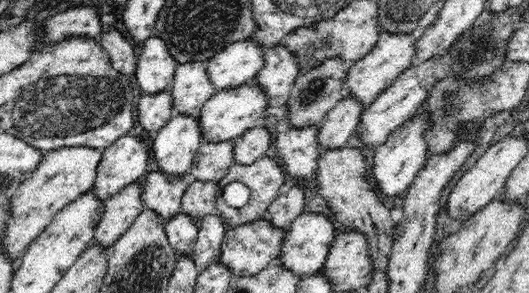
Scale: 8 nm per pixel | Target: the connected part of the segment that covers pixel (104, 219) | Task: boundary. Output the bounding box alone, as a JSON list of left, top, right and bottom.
[93,180,144,247]

